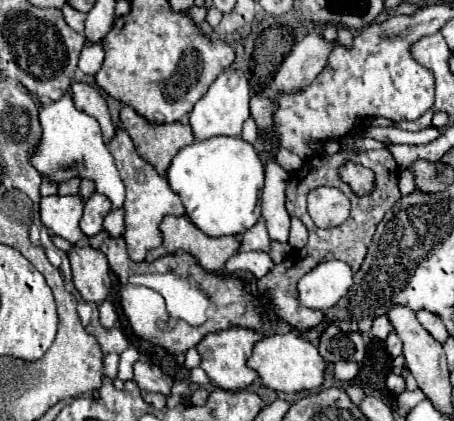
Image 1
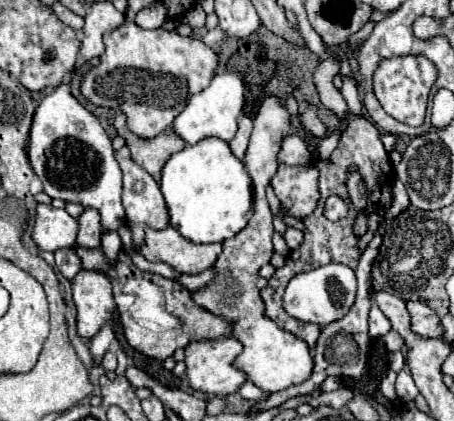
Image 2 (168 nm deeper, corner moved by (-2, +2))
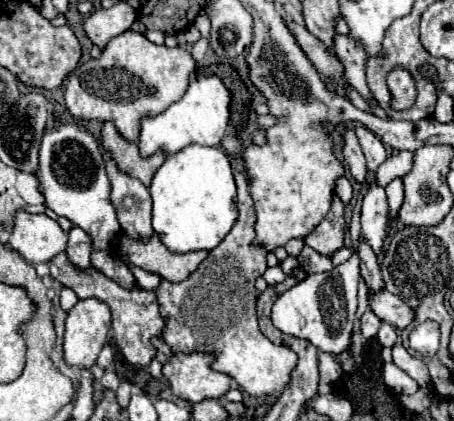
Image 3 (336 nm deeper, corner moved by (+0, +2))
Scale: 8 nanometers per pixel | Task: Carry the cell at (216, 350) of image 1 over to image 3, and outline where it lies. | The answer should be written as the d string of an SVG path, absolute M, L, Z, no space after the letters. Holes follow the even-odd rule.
M176 353L162 365L162 375L168 379L172 393L188 403L204 399L220 399L228 393L232 379L210 369L214 355Z

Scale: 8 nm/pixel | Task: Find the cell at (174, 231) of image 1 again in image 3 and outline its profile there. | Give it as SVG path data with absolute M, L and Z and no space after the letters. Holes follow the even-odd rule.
M156 233L146 243L130 239L128 235L122 235L116 247L116 253L120 257L126 257L130 265L156 273L170 283L184 281L192 271L198 269L202 259L208 255L208 251L182 253L182 255L172 253L160 243Z

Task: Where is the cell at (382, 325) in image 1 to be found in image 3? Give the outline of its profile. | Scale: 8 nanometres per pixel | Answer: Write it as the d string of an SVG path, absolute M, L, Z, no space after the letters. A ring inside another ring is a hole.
M368 309L368 311L362 315L362 337L364 337L364 339L372 339L372 337L376 337L378 329L380 329L380 319Z

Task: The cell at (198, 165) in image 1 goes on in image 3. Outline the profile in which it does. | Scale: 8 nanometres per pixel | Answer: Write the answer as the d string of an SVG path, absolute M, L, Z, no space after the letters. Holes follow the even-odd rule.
M188 145L182 151L168 155L164 165L156 171L150 183L152 195L152 229L158 233L160 241L172 253L190 253L190 251L212 251L232 229L236 223L236 185L234 175L230 171L230 161L222 153L220 147L202 147L202 145Z

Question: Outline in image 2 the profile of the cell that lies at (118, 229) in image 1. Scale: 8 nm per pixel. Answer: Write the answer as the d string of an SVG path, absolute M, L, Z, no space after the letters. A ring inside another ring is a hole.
M104 231L104 233L102 233L102 249L104 249L106 257L110 259L110 263L114 263L118 251L122 249L122 241L120 241L118 233L106 233L106 231Z

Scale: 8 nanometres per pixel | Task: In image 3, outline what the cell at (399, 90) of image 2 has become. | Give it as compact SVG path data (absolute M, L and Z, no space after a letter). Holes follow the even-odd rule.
M392 69L388 75L388 87L394 95L392 105L396 109L408 109L414 103L414 97L416 97L414 79L406 69Z

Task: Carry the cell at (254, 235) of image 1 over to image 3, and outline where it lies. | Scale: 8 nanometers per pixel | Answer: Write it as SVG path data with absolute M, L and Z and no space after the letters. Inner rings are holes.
M232 165L232 173L236 179L238 187L238 219L232 231L224 237L224 241L208 253L208 257L200 263L200 267L184 281L180 283L168 283L162 281L156 289L156 297L160 303L160 313L164 313L164 333L162 339L164 343L172 349L172 353L210 353L214 355L212 369L230 375L242 391L246 391L252 397L266 397L266 395L280 395L284 385L288 385L288 377L292 369L296 367L296 353L292 353L284 345L274 345L268 341L260 329L258 329L258 319L256 319L256 309L254 309L254 281L266 271L266 249L256 247L252 243L254 239L254 207L252 207L252 197L248 193L248 181L242 171Z

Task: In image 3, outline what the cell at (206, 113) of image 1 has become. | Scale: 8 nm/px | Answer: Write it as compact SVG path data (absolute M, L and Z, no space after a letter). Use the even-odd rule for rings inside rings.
M216 75L194 77L180 101L172 103L164 113L156 117L144 117L140 121L140 137L138 137L140 155L150 157L158 151L166 155L174 155L192 143L206 147L220 145L228 127L228 117L230 117L230 93L224 87L222 79Z

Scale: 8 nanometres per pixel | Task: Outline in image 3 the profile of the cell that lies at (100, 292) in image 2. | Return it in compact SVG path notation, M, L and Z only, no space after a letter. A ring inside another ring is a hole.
M84 299L66 317L64 361L76 369L90 369L106 345L110 309L98 299Z

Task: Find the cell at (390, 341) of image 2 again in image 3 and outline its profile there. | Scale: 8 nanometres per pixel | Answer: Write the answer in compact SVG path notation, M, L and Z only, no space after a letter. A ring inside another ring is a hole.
M382 321L382 325L380 325L380 331L378 331L378 341L384 345L384 347L392 347L394 343L396 343L396 327L394 325L390 325L390 323L386 323L386 321Z

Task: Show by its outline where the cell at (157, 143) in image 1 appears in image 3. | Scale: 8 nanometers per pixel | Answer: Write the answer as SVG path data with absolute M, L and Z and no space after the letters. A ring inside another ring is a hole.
M108 121L102 125L100 131L100 139L102 139L102 147L106 151L110 151L112 159L116 161L118 169L130 177L136 177L138 181L142 181L146 187L150 185L154 173L158 171L158 167L164 163L166 155L164 153L154 153L152 157L144 159L138 153L138 145L128 143L124 137L120 137L120 133L116 131L116 127Z

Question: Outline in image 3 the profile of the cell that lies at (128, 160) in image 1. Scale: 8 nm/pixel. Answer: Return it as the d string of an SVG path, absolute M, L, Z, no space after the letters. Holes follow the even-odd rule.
M110 159L106 161L106 173L110 179L110 201L116 209L118 223L126 235L132 239L148 241L152 237L152 197L148 193L148 187L144 187L134 177L128 177L126 173L120 173L116 163Z

